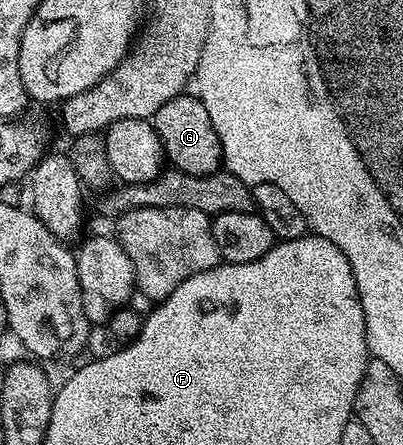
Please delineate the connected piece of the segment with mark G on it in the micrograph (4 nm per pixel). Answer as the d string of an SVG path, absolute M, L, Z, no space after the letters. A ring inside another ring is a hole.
M185 93L166 101L151 117L152 128L162 141L164 158L175 170L191 175L212 175L222 167L222 145L214 133L214 121L199 97Z

